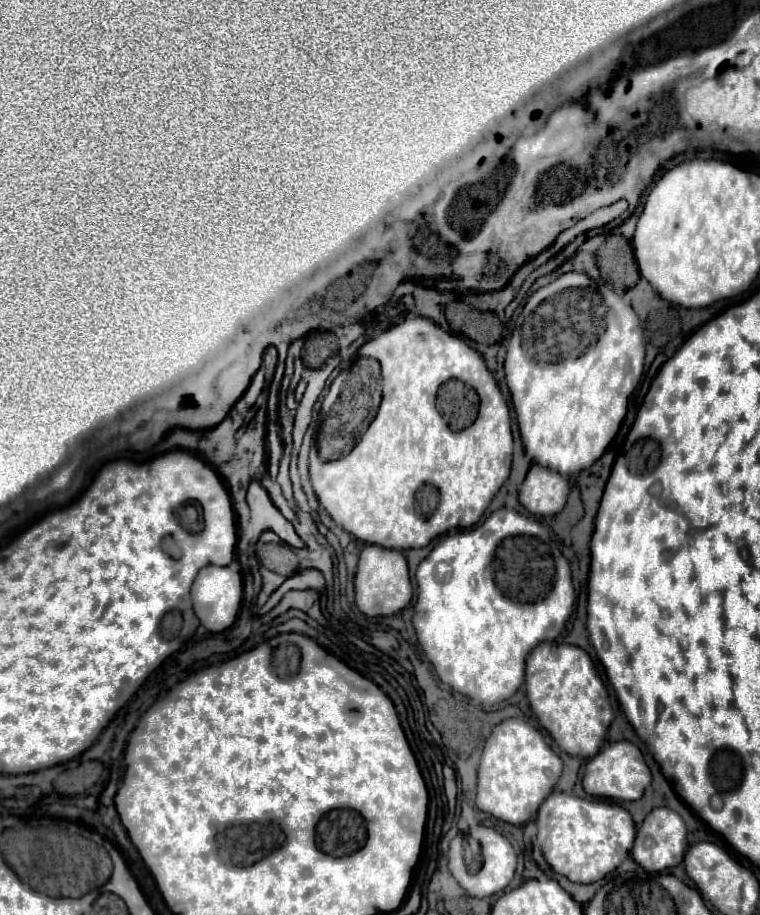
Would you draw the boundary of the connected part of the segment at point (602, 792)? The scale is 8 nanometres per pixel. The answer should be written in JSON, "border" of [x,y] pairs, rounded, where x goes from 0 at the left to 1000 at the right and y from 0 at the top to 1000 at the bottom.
{"border":[[[811,810],[811,812],[795,814],[787,825],[774,830],[766,858],[768,858],[771,867],[784,869],[784,871],[834,875],[834,873],[845,871],[847,862],[855,858],[855,851],[858,851],[855,840],[845,830],[842,819],[829,810]]]}

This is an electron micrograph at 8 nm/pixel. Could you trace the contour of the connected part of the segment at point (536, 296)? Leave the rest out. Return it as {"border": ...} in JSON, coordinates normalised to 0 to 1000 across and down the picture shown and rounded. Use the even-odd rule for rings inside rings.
{"border":[[[742,298],[697,322],[687,338],[682,364],[668,375],[666,419],[684,467],[692,497],[739,519],[779,510],[797,493],[826,449],[826,434],[847,405],[847,370],[839,344],[811,318],[787,314],[768,298]]]}

